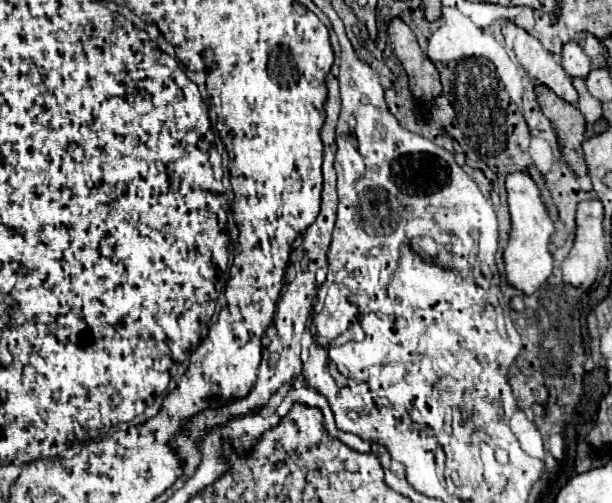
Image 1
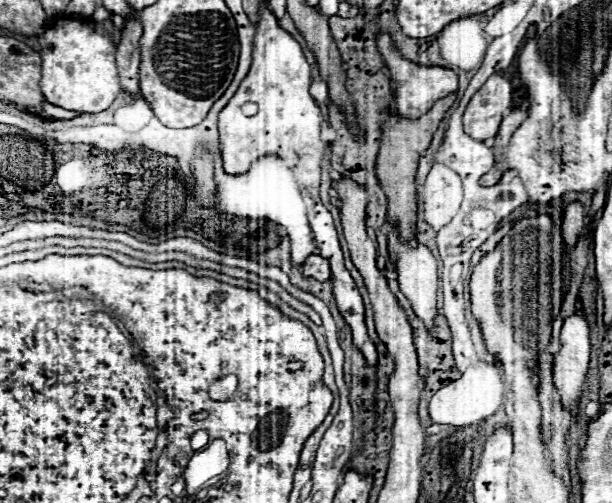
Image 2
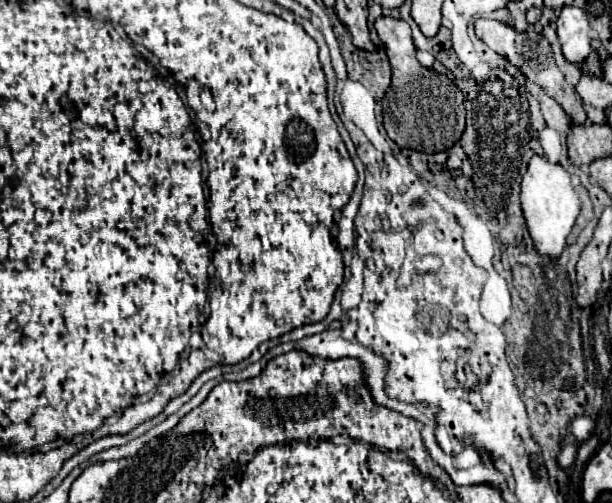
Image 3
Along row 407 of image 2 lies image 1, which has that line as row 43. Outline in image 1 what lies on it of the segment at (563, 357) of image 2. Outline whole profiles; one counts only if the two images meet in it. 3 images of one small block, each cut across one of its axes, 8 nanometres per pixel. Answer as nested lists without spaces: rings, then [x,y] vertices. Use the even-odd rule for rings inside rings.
[[[566,42],[562,46],[562,68],[566,74],[586,78],[590,72],[590,58],[584,54],[584,50],[576,42]]]

